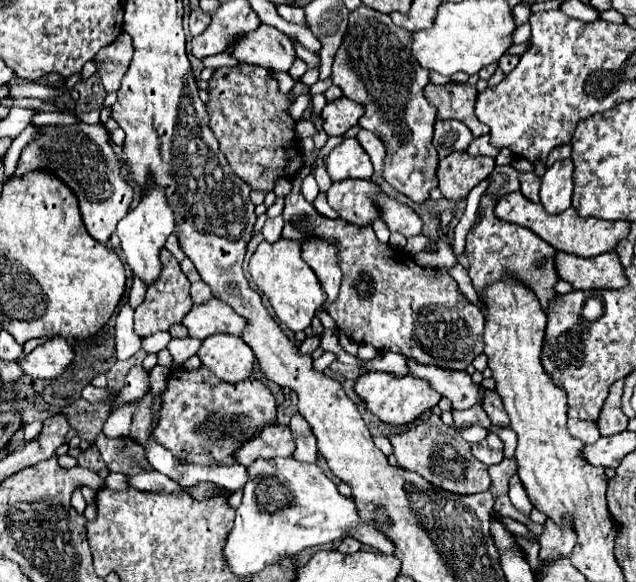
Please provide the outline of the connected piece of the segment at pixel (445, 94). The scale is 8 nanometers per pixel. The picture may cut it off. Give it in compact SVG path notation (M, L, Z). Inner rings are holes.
M427 84L425 86L425 98L437 108L437 118L441 120L459 120L463 122L467 128L471 128L473 136L483 136L489 134L489 126L485 126L483 122L479 122L479 118L475 116L475 96L477 90L471 84Z

